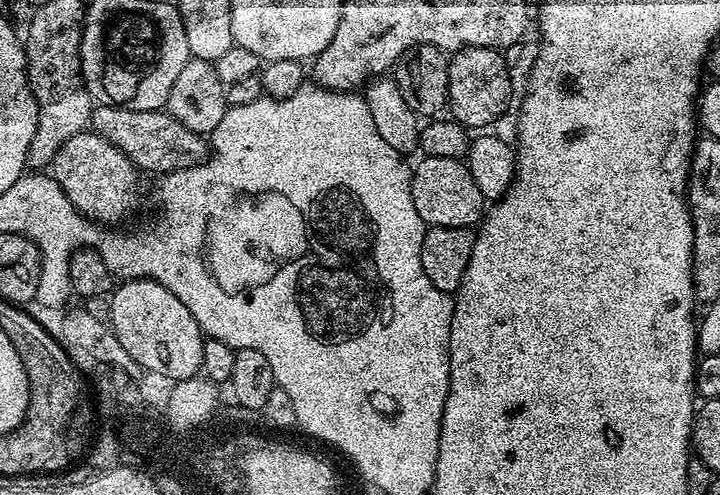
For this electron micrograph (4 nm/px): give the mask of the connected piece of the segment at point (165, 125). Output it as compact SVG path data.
M96 104L92 110L91 131L97 132L110 146L114 146L130 158L130 162L141 173L163 174L179 168L189 168L199 164L210 151L210 144L201 133L186 130L166 110L130 110L116 104Z

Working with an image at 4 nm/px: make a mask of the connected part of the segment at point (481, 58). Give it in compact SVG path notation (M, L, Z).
M486 46L459 48L457 52L451 53L448 62L448 108L451 119L469 130L484 130L487 124L494 123L507 110L508 99L512 96L512 76L508 73L504 56L501 49Z

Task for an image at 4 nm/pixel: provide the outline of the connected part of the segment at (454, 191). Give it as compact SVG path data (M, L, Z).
M424 156L412 168L412 197L414 210L426 226L441 228L472 228L479 225L485 211L486 201L482 190L470 178L470 170L464 160Z

